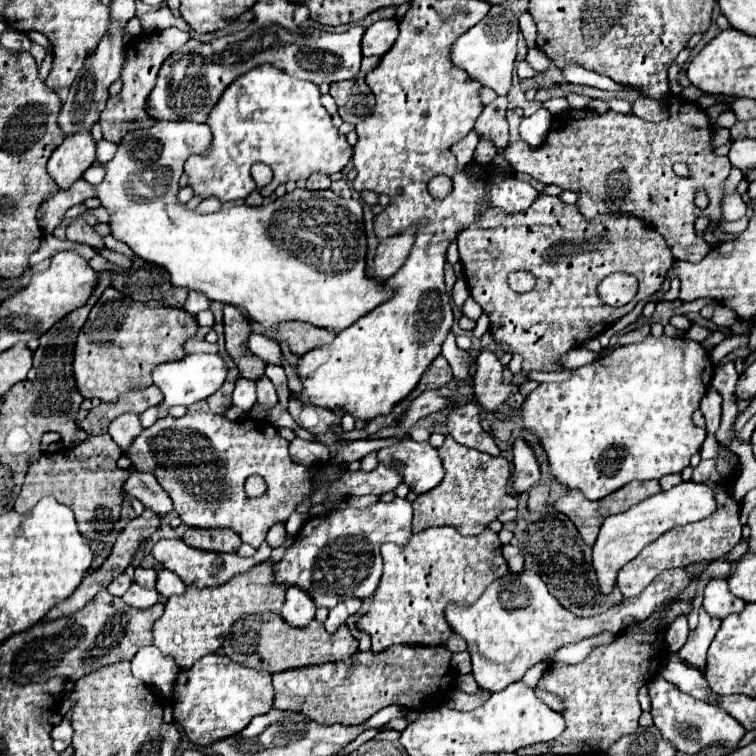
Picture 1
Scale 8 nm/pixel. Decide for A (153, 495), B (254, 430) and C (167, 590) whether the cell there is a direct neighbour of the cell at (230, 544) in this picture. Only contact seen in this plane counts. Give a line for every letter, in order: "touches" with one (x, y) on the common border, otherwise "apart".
A: apart
B: touches (220, 528)
C: apart

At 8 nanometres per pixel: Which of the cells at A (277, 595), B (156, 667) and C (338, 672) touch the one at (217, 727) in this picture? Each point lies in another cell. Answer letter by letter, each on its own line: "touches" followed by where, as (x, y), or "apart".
A: touches (198, 660)
B: touches (173, 686)
C: touches (273, 690)

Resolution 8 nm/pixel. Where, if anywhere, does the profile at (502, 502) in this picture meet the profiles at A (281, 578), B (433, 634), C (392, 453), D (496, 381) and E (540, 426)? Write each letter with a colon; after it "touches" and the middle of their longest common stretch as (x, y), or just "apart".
A: touches (412, 519)
B: touches (454, 527)
C: touches (443, 477)
D: apart
E: apart

